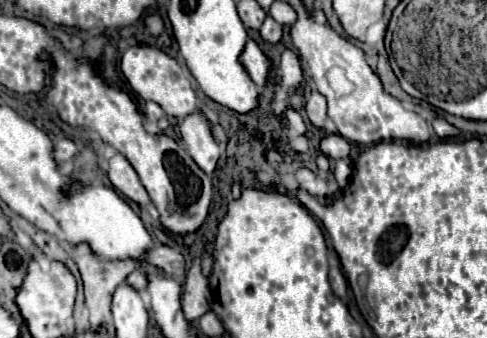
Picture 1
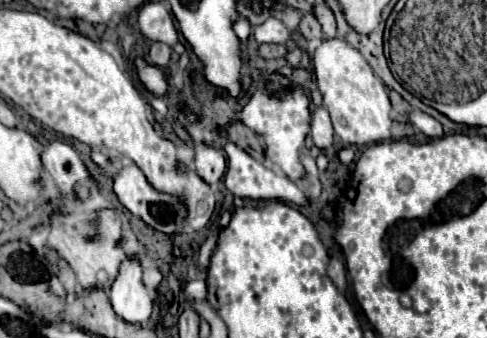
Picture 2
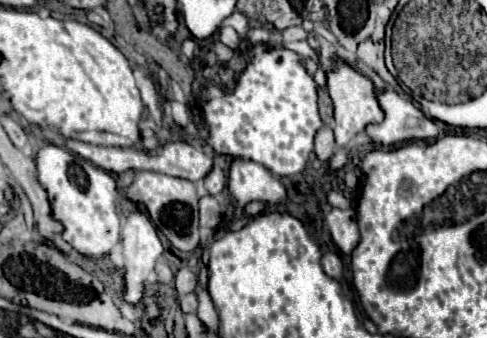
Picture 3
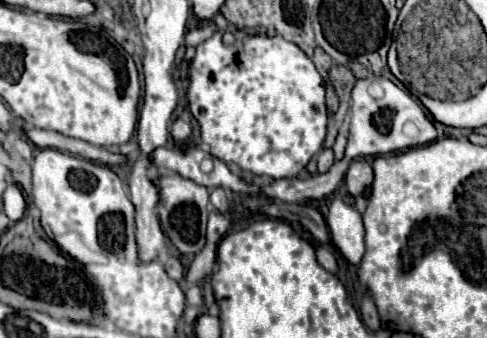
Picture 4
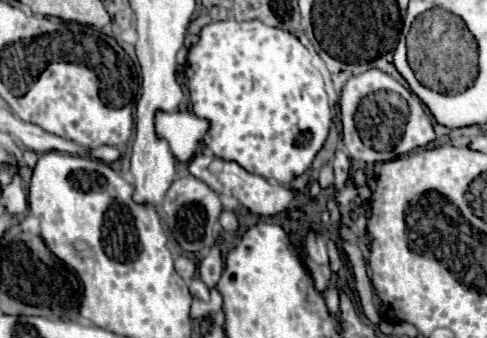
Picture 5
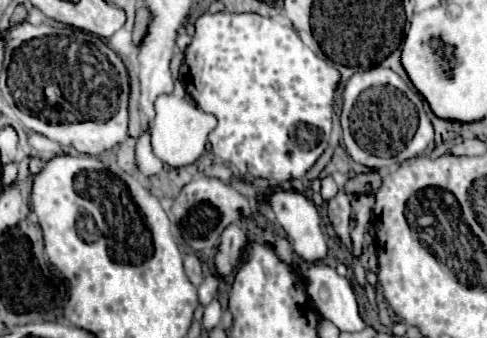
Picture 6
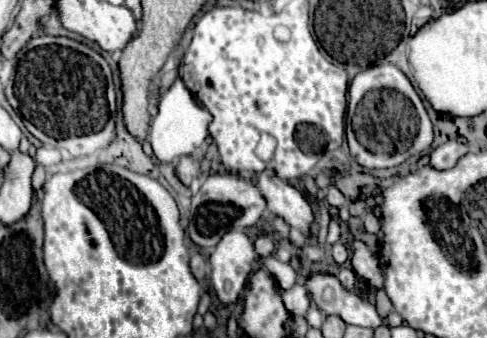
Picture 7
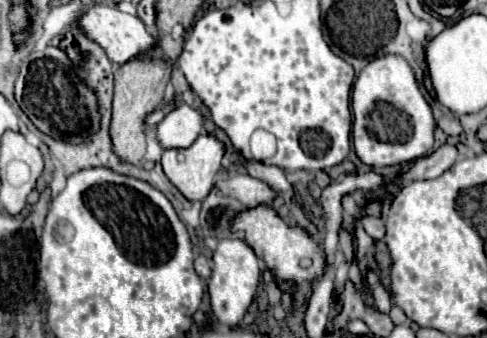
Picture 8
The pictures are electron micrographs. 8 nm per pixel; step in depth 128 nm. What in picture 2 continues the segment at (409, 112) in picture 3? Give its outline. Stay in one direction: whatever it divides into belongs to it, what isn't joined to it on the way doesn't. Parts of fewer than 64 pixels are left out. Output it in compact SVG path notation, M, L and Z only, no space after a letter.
M412 110L408 116L406 116L406 122L410 122L416 130L420 130L422 134L426 136L442 136L442 124L438 120L434 120L432 116L428 114L422 114L418 110Z

